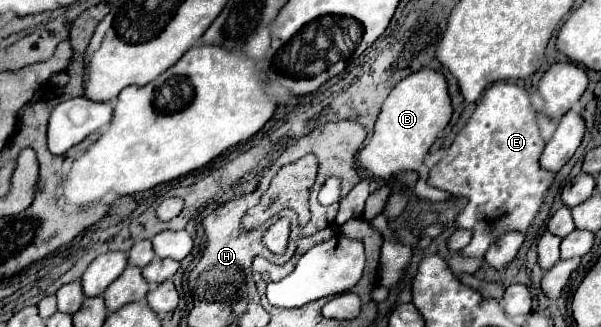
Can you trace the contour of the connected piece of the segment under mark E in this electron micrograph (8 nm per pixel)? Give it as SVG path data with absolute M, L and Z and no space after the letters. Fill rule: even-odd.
M510 82L492 84L480 98L468 124L456 134L446 156L430 168L428 184L450 194L462 194L468 198L466 208L456 218L460 228L470 228L472 242L450 258L454 272L474 274L480 268L478 258L484 258L490 242L508 230L526 232L528 224L540 210L542 196L550 188L554 174L538 166L538 158L544 150L536 124L536 110L532 108L524 88Z

